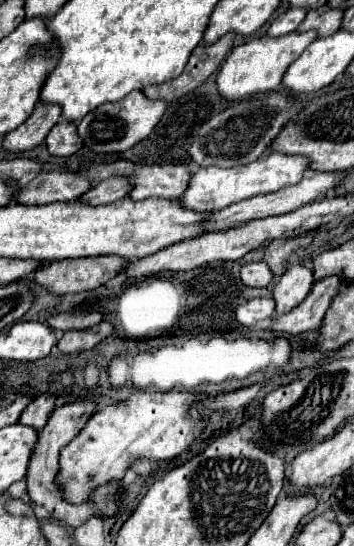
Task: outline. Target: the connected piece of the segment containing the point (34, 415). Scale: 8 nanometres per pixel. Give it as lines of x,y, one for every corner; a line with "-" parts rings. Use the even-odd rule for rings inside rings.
53,393
37,395
35,401
19,417
19,423
43,429
47,419
49,419
49,415
51,415
51,411
53,411
53,407
55,407
55,399
57,399
57,395
53,395

